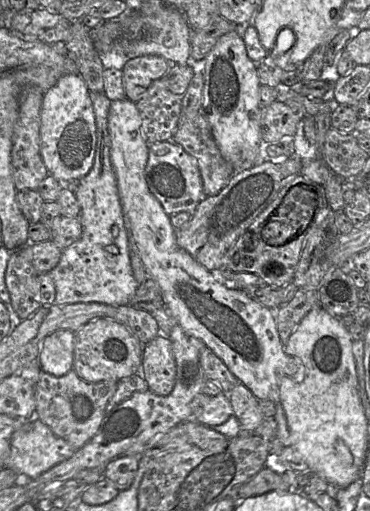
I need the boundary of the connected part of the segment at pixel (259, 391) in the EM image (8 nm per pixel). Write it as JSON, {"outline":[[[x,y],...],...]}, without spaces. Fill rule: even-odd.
{"outline":[[[124,98],[121,100],[112,101],[110,103],[110,109],[108,113],[108,133],[110,137],[110,160],[116,176],[117,188],[122,206],[122,214],[124,216],[125,228],[128,233],[128,239],[130,236],[135,241],[148,278],[154,279],[159,285],[162,292],[165,308],[176,321],[176,323],[180,325],[180,327],[186,333],[201,340],[207,348],[209,348],[218,358],[220,358],[230,370],[230,372],[239,380],[239,382],[245,385],[258,400],[270,400],[270,393],[272,389],[274,389],[274,387],[279,387],[279,376],[282,373],[285,374],[285,367],[288,363],[288,356],[284,352],[284,346],[281,343],[277,330],[275,310],[271,310],[257,303],[256,301],[251,299],[244,290],[238,287],[227,287],[224,284],[220,283],[210,271],[200,265],[191,257],[189,253],[187,253],[185,250],[181,249],[177,245],[175,238],[176,230],[171,224],[170,216],[164,212],[161,204],[149,191],[149,188],[147,186],[145,177],[145,166],[148,158],[149,145],[145,141],[141,132],[141,118],[134,102],[128,100],[127,98]]]}

